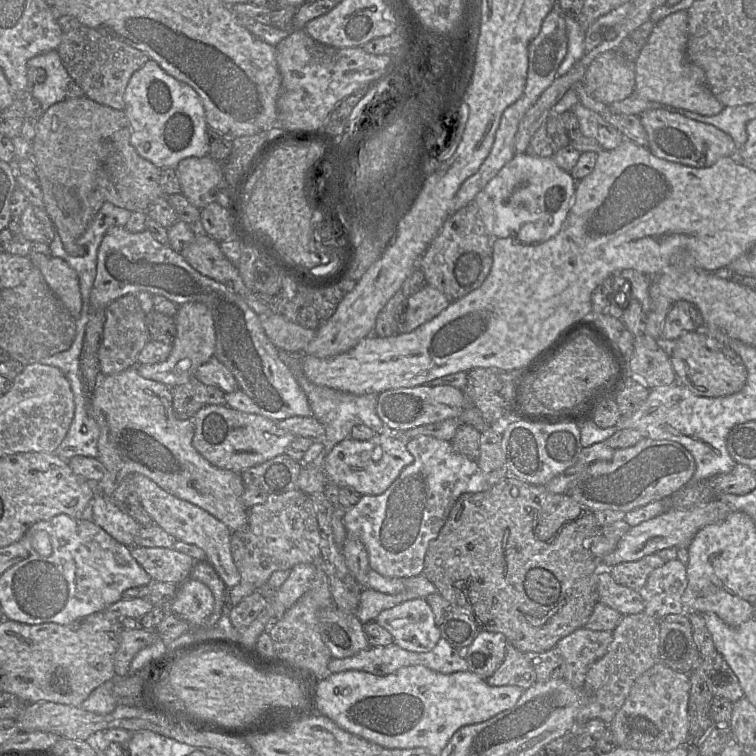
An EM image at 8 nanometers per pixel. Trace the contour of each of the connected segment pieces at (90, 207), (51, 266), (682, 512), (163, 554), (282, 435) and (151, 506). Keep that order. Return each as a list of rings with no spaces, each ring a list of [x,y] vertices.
[[[86,96],[50,106],[37,122],[32,159],[37,167],[44,209],[71,256],[86,254],[85,246],[77,244],[77,240],[105,202],[97,187],[97,173],[107,155],[109,138],[124,127],[129,127],[124,110],[101,105]]]
[[[52,256],[44,263],[38,264],[36,268],[40,270],[51,291],[63,303],[73,318],[79,318],[82,310],[82,296],[76,271],[65,260]]]
[[[718,498],[690,508],[668,509],[650,520],[631,527],[621,538],[617,547],[599,561],[600,568],[611,569],[619,563],[637,561],[644,556],[657,553],[666,548],[688,548],[690,541],[700,529],[723,521],[733,511],[732,506],[720,501]]]
[[[130,548],[132,557],[144,568],[153,581],[181,584],[189,578],[196,561],[173,548]]]
[[[207,405],[194,416],[193,447],[212,465],[241,473],[244,469],[262,464],[285,453],[296,438],[279,428],[277,422],[261,414],[251,414],[230,408],[228,405]]]
[[[133,474],[128,477],[132,477],[140,504],[150,515],[154,524],[159,525],[176,540],[201,548],[206,554],[206,561],[213,566],[228,589],[239,584],[240,573],[234,563],[230,547],[232,532],[223,522],[202,508],[169,494],[144,475]]]

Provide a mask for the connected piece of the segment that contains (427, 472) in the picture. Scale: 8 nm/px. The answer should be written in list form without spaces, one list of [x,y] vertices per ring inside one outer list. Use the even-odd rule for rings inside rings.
[[[420,435],[407,441],[406,447],[414,461],[384,493],[362,495],[343,516],[347,535],[364,544],[370,569],[385,577],[423,575],[429,543],[439,535],[458,498],[490,487],[478,462],[457,452],[451,441]]]

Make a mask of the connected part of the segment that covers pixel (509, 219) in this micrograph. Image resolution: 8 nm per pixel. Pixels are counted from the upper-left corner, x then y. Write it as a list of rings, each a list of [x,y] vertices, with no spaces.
[[[519,153],[507,162],[477,194],[477,204],[487,231],[496,238],[512,238],[522,244],[538,244],[562,228],[576,192],[571,172],[561,169],[553,157]]]

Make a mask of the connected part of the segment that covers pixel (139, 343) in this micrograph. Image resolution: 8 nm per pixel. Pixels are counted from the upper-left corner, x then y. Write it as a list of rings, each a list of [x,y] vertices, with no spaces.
[[[133,294],[122,296],[111,302],[106,308],[106,321],[102,341],[99,348],[99,363],[102,375],[120,373],[130,367],[137,366],[138,356],[150,341],[146,324],[146,314]]]

